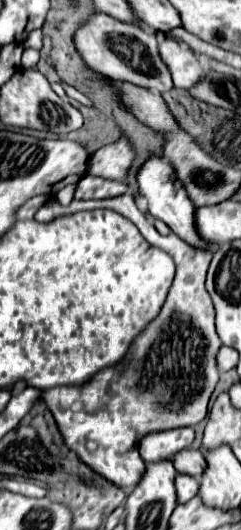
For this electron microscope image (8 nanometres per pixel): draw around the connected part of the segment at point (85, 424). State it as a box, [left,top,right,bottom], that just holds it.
[38,193,222,489]

